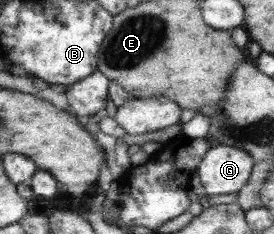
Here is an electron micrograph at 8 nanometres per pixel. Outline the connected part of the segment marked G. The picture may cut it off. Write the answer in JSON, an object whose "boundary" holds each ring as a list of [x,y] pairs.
{"boundary":[[[215,144],[203,156],[194,177],[204,185],[208,195],[236,194],[249,183],[254,162],[247,150]]]}

